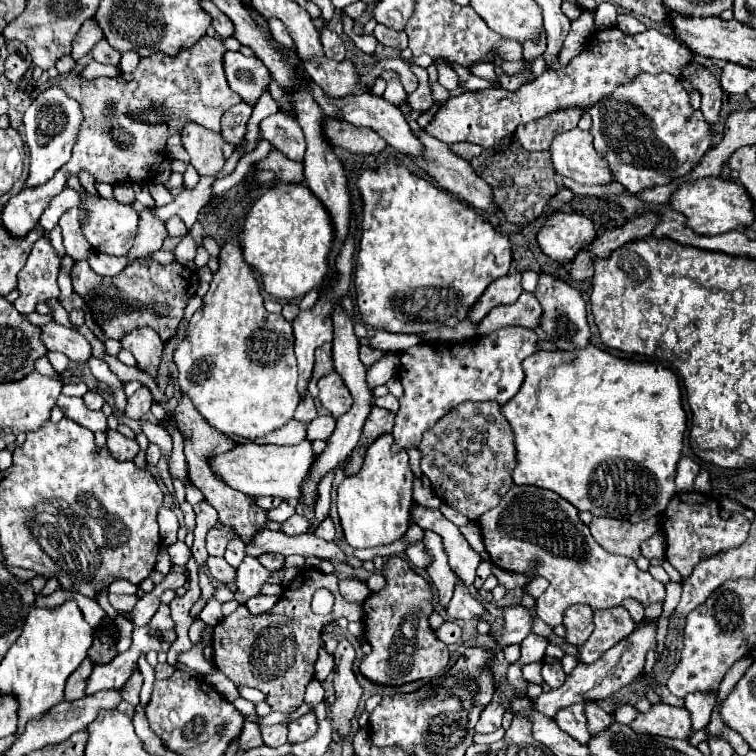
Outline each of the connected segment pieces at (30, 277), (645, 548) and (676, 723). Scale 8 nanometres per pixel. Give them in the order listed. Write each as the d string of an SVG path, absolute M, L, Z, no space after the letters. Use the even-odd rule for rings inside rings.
M41 238L33 244L31 254L27 258L25 268L19 272L19 292L21 296L15 302L17 312L23 316L35 312L35 306L39 302L45 302L47 298L57 298L57 270L59 270L59 258L47 238Z
M657 532L653 534L649 540L645 540L641 544L641 554L645 558L665 558L665 536L663 532Z
M657 704L649 712L639 714L635 722L631 722L639 732L649 732L653 736L667 736L689 740L693 736L693 722L687 708L671 706L671 704Z

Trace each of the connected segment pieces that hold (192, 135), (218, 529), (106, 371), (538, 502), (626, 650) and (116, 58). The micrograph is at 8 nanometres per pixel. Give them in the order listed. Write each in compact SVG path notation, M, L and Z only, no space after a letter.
M187 124L181 138L191 158L189 164L199 172L199 176L217 176L235 150L235 146L225 142L221 134L209 132L199 124Z
M215 526L207 532L207 552L211 556L223 556L227 544L237 538L237 532L233 532L231 528L225 526Z
M91 358L91 360L89 360L89 368L91 368L91 374L93 374L99 382L103 382L103 384L107 384L107 386L111 388L113 398L115 398L115 408L117 408L119 412L123 412L125 406L127 406L127 396L125 396L125 390L123 390L123 382L111 372L111 368L107 366L107 362L103 362L103 360L99 360L99 358Z
M513 486L497 508L479 518L485 550L491 562L509 572L525 572L549 580L547 592L537 600L539 618L557 626L565 618L565 610L575 604L587 604L593 610L623 606L627 598L637 600L643 608L663 602L665 586L649 572L641 572L631 558L615 556L603 550L591 536L589 526L581 522L579 512L555 492Z
M649 620L649 622L641 622L637 626L637 630L633 634L629 634L625 640L621 640L619 644L615 644L611 650L607 650L597 662L589 664L577 664L573 668L573 672L567 676L565 684L561 688L543 692L539 698L535 698L533 702L537 704L537 708L541 708L541 712L555 716L555 712L561 706L569 706L575 702L583 702L583 700L605 700L609 696L613 696L615 692L619 692L621 688L633 684L637 678L643 676L645 670L645 654L649 650L657 650L657 620Z
M99 40L97 46L91 50L93 58L101 64L113 64L113 66L119 66L121 62L121 52L117 52L113 46L109 46L107 40Z

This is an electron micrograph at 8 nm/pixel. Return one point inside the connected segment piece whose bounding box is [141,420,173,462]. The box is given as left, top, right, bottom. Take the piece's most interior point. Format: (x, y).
(155, 432)

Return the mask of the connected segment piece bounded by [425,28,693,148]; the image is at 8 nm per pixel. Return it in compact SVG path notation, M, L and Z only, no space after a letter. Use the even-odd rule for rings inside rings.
M607 28L607 30L597 30L593 34L593 38L587 42L585 50L581 54L577 54L565 68L559 70L545 70L539 78L535 78L533 82L521 86L517 92L509 92L505 88L489 88L489 90L481 90L481 92L465 92L463 96L453 96L449 98L445 104L441 104L439 112L435 114L433 122L425 128L427 134L431 134L433 138L441 140L441 142L473 142L479 144L483 148L491 148L501 144L505 138L511 138L515 128L521 122L531 122L537 118L547 116L549 112L559 112L565 108L581 108L581 110L589 110L591 106L599 104L605 96L613 94L613 90L621 84L627 84L629 80L637 78L641 72L649 72L649 74L673 74L677 80L683 80L683 68L687 68L693 60L693 52L683 46L679 40L661 34L659 30L645 30L641 34L623 34L619 28Z

